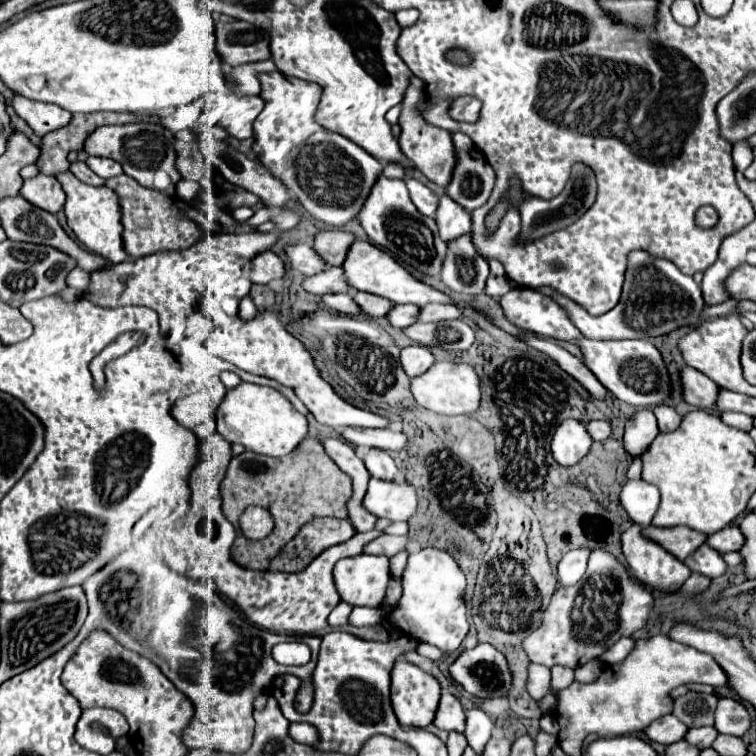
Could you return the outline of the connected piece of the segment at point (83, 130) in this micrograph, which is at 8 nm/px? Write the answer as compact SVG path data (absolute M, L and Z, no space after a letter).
M93 112L93 114L75 114L73 120L51 134L47 134L39 144L37 168L41 174L53 176L65 172L69 168L67 154L79 152L83 148L85 138L99 126L105 124L127 124L133 120L151 120L149 116L139 114L117 114L117 112Z

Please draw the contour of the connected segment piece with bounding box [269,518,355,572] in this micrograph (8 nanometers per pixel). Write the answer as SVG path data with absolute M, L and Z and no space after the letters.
M315 518L305 524L299 534L279 550L271 560L269 570L277 572L299 572L325 548L341 544L355 534L353 526L347 520L337 518Z

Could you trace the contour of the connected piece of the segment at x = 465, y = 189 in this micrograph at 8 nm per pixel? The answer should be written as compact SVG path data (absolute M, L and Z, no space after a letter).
M455 132L453 146L455 170L445 192L449 198L453 198L457 204L471 212L471 208L477 208L477 202L487 202L487 194L491 194L493 190L495 172L485 160L477 160L469 154L469 148L473 148L469 136Z

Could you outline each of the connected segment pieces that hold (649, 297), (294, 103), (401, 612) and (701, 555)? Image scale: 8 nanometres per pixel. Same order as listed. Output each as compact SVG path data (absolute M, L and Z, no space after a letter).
M633 250L633 254L627 256L627 270L625 270L625 282L619 304L609 310L603 316L589 316L587 310L583 310L577 302L571 302L569 298L557 294L557 290L551 288L535 288L535 292L555 300L559 306L563 306L575 322L575 328L591 340L631 340L631 338L643 338L643 336L663 336L683 326L697 326L699 320L699 308L705 306L701 288L687 288L687 276L679 272L679 268L673 266L673 262L665 258L649 256L645 250Z
M281 72L261 74L261 98L265 100L265 108L259 114L259 118L253 122L255 142L253 152L259 158L259 162L279 180L287 186L287 190L293 194L293 198L315 218L329 226L345 226L353 218L357 218L359 210L363 208L363 202L367 200L367 194L371 192L371 186L375 186L375 178L383 172L383 164L369 156L363 148L353 144L349 138L329 132L323 126L319 126L313 120L315 108L321 98L321 86L315 82L307 82L301 78L285 76Z
M423 548L419 552L413 552L409 554L407 566L403 570L401 600L391 612L393 624L417 642L427 642L445 654L453 654L469 632L463 592L465 574L447 552L437 548Z
M705 544L699 546L699 550L695 550L695 554L687 556L685 564L689 566L691 572L705 574L707 578L717 578L717 576L721 576L727 570L721 554L715 552L713 548L705 546Z

